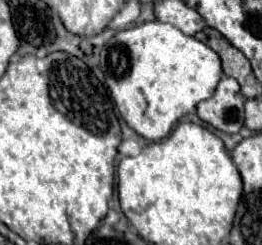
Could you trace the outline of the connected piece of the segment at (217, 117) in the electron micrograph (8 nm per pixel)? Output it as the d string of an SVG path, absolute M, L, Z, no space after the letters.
M223 75L213 97L197 105L197 115L203 123L219 131L239 133L243 127L243 105L245 97L239 91L239 83Z

